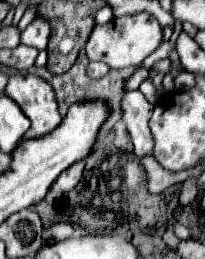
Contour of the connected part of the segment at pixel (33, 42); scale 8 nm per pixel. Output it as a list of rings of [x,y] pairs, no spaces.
[[[36,16],[26,26],[26,30],[22,32],[22,44],[34,46],[38,50],[44,50],[46,48],[48,38],[50,38],[50,22],[46,18],[40,18],[40,16]]]

